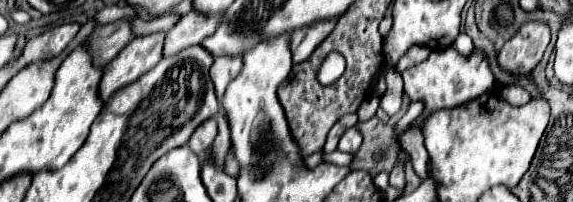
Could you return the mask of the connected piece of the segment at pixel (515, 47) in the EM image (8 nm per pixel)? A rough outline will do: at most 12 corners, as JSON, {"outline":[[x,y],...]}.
{"outline":[[526,23],[504,43],[498,65],[530,75],[550,43],[550,27]]}

